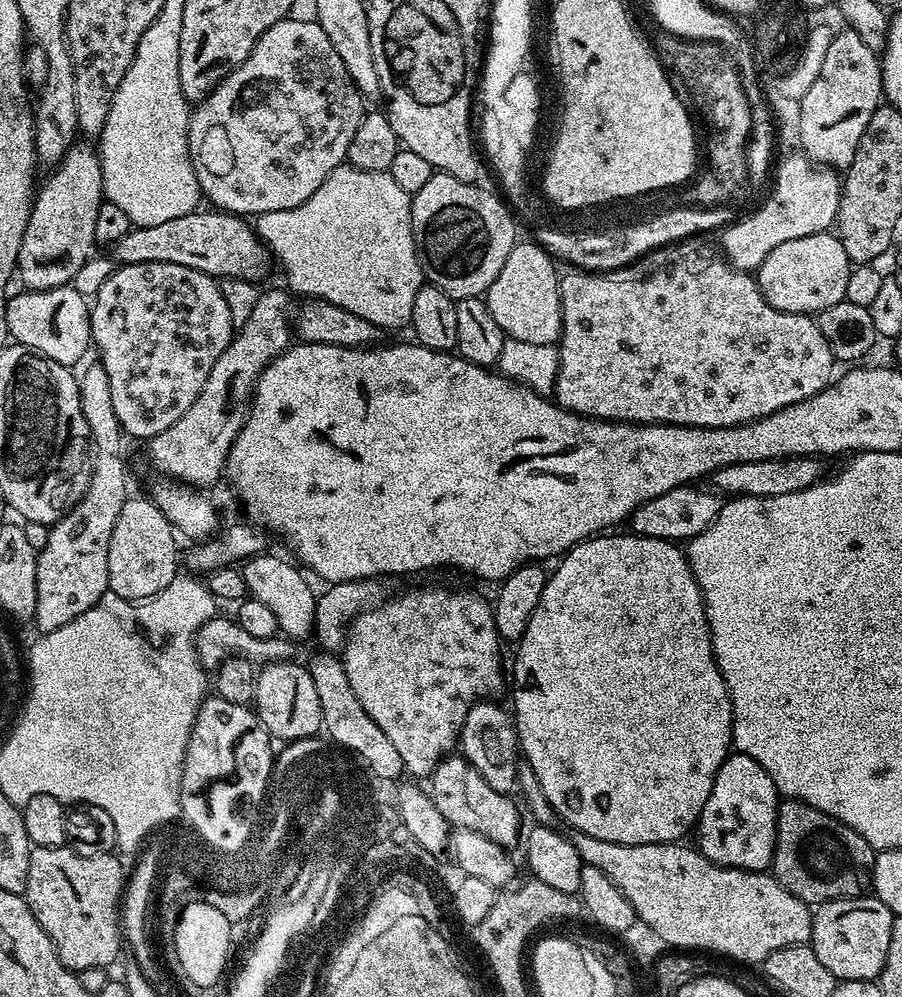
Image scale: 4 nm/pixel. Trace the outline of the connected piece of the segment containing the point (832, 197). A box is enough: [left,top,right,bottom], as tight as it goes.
[718,156,842,273]

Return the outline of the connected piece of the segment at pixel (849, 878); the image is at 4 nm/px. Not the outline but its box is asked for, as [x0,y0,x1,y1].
[770,799,877,906]

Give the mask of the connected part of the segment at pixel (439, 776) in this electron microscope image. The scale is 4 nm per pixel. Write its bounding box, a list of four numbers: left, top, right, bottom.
[430,754,522,850]

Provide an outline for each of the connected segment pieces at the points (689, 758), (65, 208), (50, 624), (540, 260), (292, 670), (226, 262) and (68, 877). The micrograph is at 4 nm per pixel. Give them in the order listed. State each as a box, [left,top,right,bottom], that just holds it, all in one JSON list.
[[510,534,734,844],[18,143,105,292],[35,362,130,633],[486,242,564,345],[254,660,321,742],[110,210,274,280],[23,846,126,972]]

